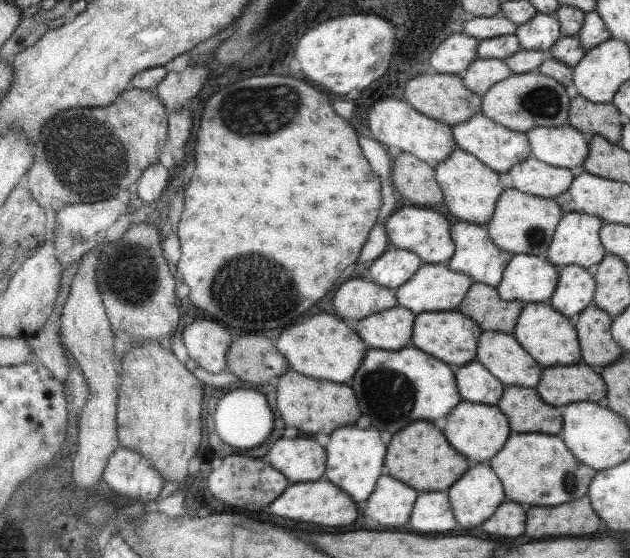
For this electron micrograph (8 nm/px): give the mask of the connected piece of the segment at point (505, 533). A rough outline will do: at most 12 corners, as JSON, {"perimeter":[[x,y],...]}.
{"perimeter":[[502,503],[482,531],[502,537],[524,533],[524,507]]}

